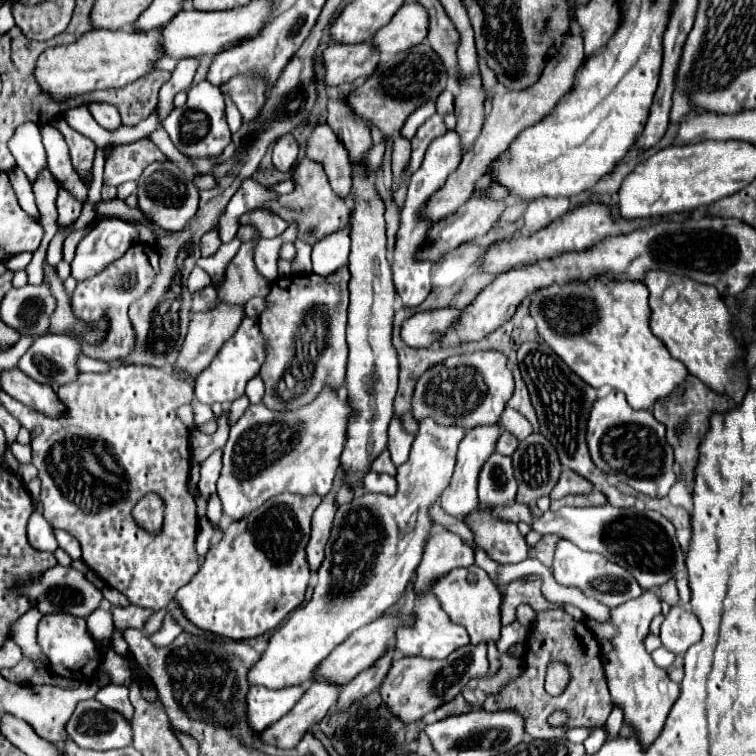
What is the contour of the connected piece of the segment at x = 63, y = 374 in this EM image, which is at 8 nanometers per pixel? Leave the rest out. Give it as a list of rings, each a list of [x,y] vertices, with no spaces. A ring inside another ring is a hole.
[[[48,333],[30,345],[18,367],[38,383],[60,387],[76,379],[76,357],[80,357],[80,345],[74,339]]]

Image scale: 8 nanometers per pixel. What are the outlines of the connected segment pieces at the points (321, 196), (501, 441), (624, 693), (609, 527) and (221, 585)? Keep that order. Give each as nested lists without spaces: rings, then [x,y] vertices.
[[[302,159],[294,169],[292,169],[292,181],[294,181],[294,191],[288,195],[278,197],[276,201],[268,201],[264,205],[260,205],[260,209],[268,209],[272,213],[276,213],[278,217],[282,217],[286,223],[294,223],[298,227],[298,239],[306,241],[308,245],[318,243],[322,237],[344,229],[348,225],[348,213],[350,209],[346,207],[344,199],[338,197],[330,183],[328,177],[324,173],[324,169],[320,167],[318,161],[312,159]]]
[[[504,431],[504,433],[500,433],[500,437],[496,441],[496,451],[502,455],[512,455],[516,451],[516,445],[518,445],[516,437],[512,437],[510,433]]]
[[[642,593],[638,599],[632,599],[620,607],[614,607],[610,609],[610,621],[604,621],[604,623],[598,623],[596,619],[586,619],[586,627],[596,633],[598,637],[604,637],[612,643],[612,651],[606,653],[602,657],[602,665],[604,665],[604,673],[606,673],[606,681],[608,681],[608,689],[610,689],[610,695],[612,695],[612,703],[614,705],[620,705],[624,709],[624,721],[630,723],[634,729],[636,729],[636,735],[640,737],[640,743],[642,745],[650,745],[662,731],[664,727],[664,721],[672,709],[672,705],[676,703],[678,695],[680,695],[680,685],[674,683],[668,673],[660,667],[654,665],[650,653],[644,649],[644,639],[646,635],[650,633],[650,621],[660,613],[660,599],[656,593]]]
[[[612,505],[562,507],[556,513],[546,511],[538,521],[532,523],[532,529],[542,535],[554,533],[562,539],[572,541],[584,551],[604,555],[606,559],[632,573],[640,587],[658,587],[684,569],[684,555],[676,541],[674,525],[658,511],[636,507],[616,509]]]
[[[282,493],[280,497],[272,497],[272,501],[266,501],[260,509],[252,511],[244,521],[230,523],[230,527],[222,533],[222,539],[206,553],[204,565],[200,565],[196,577],[192,577],[192,581],[184,585],[180,593],[176,593],[176,601],[180,603],[184,615],[200,629],[234,641],[258,637],[278,627],[286,615],[304,601],[304,591],[310,579],[304,549],[310,539],[310,517],[320,501],[320,495],[304,497]]]

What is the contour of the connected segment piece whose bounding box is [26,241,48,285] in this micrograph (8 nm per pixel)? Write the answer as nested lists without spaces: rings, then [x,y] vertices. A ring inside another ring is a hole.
[[[42,241],[40,247],[38,247],[38,251],[34,253],[30,265],[26,267],[28,283],[30,283],[30,285],[40,285],[42,279],[44,279],[44,267],[42,267],[42,265],[44,265],[44,257],[46,257],[46,247],[48,247],[48,243]]]

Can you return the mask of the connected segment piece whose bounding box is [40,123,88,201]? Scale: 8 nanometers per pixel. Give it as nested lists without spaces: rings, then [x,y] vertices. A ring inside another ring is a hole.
[[[44,123],[44,125],[40,125],[40,135],[42,135],[42,143],[46,149],[46,157],[48,157],[48,167],[50,167],[52,175],[56,177],[56,181],[64,189],[68,189],[74,197],[78,197],[80,201],[86,201],[88,189],[74,175],[74,169],[72,169],[70,157],[68,157],[68,145],[60,137],[60,133],[56,133],[56,129],[52,125]]]

